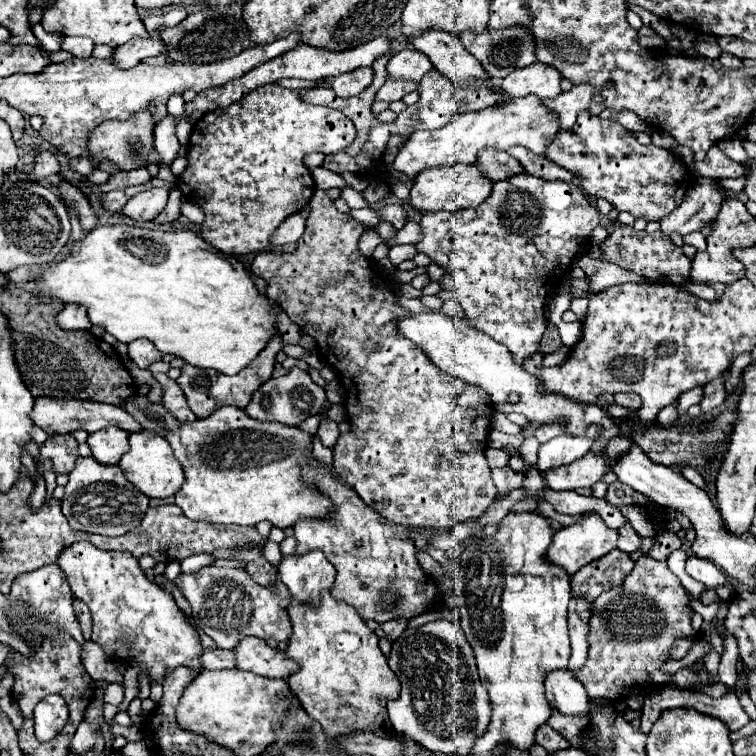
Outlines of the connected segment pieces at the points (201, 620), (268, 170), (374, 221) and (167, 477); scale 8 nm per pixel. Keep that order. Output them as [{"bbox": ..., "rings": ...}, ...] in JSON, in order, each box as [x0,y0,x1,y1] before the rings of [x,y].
[{"bbox":[174,566,292,650],"rings":[[[208,566],[190,574],[180,572],[174,584],[192,606],[194,624],[204,630],[204,634],[210,636],[220,648],[234,650],[246,636],[286,642],[292,634],[292,624],[288,618],[292,596],[282,582],[260,586],[250,578],[246,570]]]},{"bbox":[176,84,354,254],"rings":[[[266,84],[266,86],[260,86],[256,88],[254,92],[248,92],[240,102],[234,102],[226,108],[216,108],[208,114],[204,114],[192,128],[192,136],[190,136],[190,142],[188,142],[188,166],[186,170],[178,176],[178,182],[176,182],[176,188],[184,194],[184,198],[190,202],[196,202],[202,206],[206,218],[204,218],[204,224],[202,224],[202,238],[212,244],[216,250],[224,252],[224,254],[252,254],[252,252],[266,252],[266,250],[278,250],[278,252],[294,252],[296,250],[296,244],[284,244],[284,246],[274,246],[270,244],[270,236],[272,232],[292,214],[300,212],[304,206],[308,206],[312,194],[314,194],[314,180],[312,180],[312,174],[310,170],[304,166],[304,156],[310,154],[310,152],[322,152],[322,154],[334,154],[334,152],[340,152],[344,150],[348,144],[352,144],[354,140],[354,124],[338,110],[334,108],[324,108],[324,106],[312,106],[312,104],[306,104],[300,94],[296,90],[288,90],[288,88],[282,88],[280,84]]]},{"bbox":[350,208,380,228],"rings":[[[371,208],[352,209],[350,215],[365,228],[374,228],[380,222],[379,215]]]},{"bbox":[118,430,184,498],"rings":[[[140,430],[140,432],[130,434],[130,452],[124,454],[118,464],[120,464],[126,480],[130,484],[134,484],[148,498],[174,496],[178,492],[178,488],[184,484],[182,466],[176,460],[176,456],[172,452],[172,446],[168,444],[168,440],[164,440],[162,436],[156,436],[148,430]]]}]

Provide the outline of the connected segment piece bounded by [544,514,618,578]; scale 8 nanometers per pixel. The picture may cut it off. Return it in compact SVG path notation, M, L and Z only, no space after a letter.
M588 514L584 516L578 524L574 526L566 526L560 532L556 532L556 536L552 538L548 550L546 550L546 560L554 566L560 566L566 570L566 574L572 578L582 566L606 556L610 550L616 548L616 540L618 540L618 532L610 530L604 520L598 514Z

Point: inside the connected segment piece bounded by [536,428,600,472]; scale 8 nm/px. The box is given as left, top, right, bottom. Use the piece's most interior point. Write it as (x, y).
(561, 450)

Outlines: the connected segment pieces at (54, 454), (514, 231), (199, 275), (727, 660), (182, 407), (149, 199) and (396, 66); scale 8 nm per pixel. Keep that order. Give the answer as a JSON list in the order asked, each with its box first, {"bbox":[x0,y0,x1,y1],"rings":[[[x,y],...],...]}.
[{"bbox":[40,436,78,474],"rings":[[[48,436],[40,446],[40,456],[52,460],[54,474],[70,474],[78,458],[78,442],[68,436]]]},{"bbox":[416,172,600,362],"rings":[[[528,172],[514,174],[502,182],[494,182],[490,196],[478,206],[460,212],[428,212],[424,214],[422,242],[416,244],[432,262],[444,268],[442,286],[452,290],[466,316],[484,334],[504,344],[516,362],[538,350],[540,338],[546,330],[546,306],[564,270],[570,270],[576,256],[590,248],[590,232],[600,224],[600,212],[586,198],[582,188],[572,182],[548,182]]]},{"bbox":[34,224,278,376],"rings":[[[114,224],[114,226],[98,226],[96,230],[92,230],[92,232],[88,232],[86,236],[84,236],[84,240],[80,242],[80,244],[74,244],[72,246],[72,250],[74,250],[74,254],[72,256],[68,256],[66,260],[62,260],[60,264],[54,264],[54,266],[50,266],[50,268],[46,268],[46,266],[34,266],[34,268],[38,268],[40,270],[40,274],[34,278],[34,282],[38,284],[38,288],[40,288],[40,292],[42,292],[42,296],[50,296],[50,298],[58,298],[60,302],[64,302],[64,304],[72,304],[72,302],[76,302],[76,304],[82,304],[82,306],[86,306],[88,308],[88,316],[90,316],[90,320],[92,320],[92,324],[102,324],[104,328],[106,328],[106,332],[110,332],[116,340],[120,340],[120,342],[132,342],[132,340],[136,340],[136,338],[148,338],[150,342],[154,342],[154,346],[162,352],[162,354],[174,354],[176,358],[182,358],[186,364],[192,364],[192,366],[196,366],[196,368],[212,368],[212,370],[216,370],[216,372],[222,372],[222,374],[228,374],[228,376],[232,376],[232,374],[238,374],[248,362],[252,362],[264,348],[266,348],[266,344],[274,338],[274,334],[276,334],[276,316],[274,316],[274,312],[272,312],[272,308],[274,306],[278,306],[278,302],[276,300],[270,300],[270,298],[264,298],[258,290],[256,290],[256,286],[254,286],[254,282],[252,282],[252,278],[250,278],[250,274],[248,274],[248,270],[244,268],[244,264],[240,262],[240,260],[236,260],[236,258],[224,258],[220,252],[216,252],[214,248],[208,248],[208,244],[200,238],[200,236],[196,236],[196,232],[192,232],[192,230],[182,230],[182,232],[162,232],[162,230],[146,230],[146,228],[136,228],[136,226],[124,226],[124,224]]]},{"bbox":[718,634,738,692],"rings":[[[726,634],[724,638],[724,654],[720,660],[720,668],[718,668],[718,676],[720,682],[734,692],[736,690],[736,682],[738,682],[738,674],[736,674],[736,662],[738,662],[738,652],[736,652],[736,640],[732,640],[732,636]]]},{"bbox":[154,374,196,422],"rings":[[[154,374],[154,378],[158,380],[158,384],[162,386],[162,404],[164,408],[180,422],[192,422],[196,420],[196,416],[192,416],[192,412],[188,410],[188,404],[184,400],[184,394],[180,392],[180,386],[168,378],[166,374]]]},{"bbox":[120,188,168,222],"rings":[[[154,188],[154,190],[148,190],[144,194],[130,198],[126,202],[126,206],[120,210],[120,214],[128,216],[136,222],[150,222],[162,212],[166,202],[168,202],[168,190],[166,188]]]},{"bbox":[386,48,432,82],"rings":[[[406,48],[398,54],[394,54],[390,58],[390,62],[386,64],[388,80],[418,82],[428,70],[432,70],[432,62],[428,60],[428,56],[412,50],[412,48]]]}]

